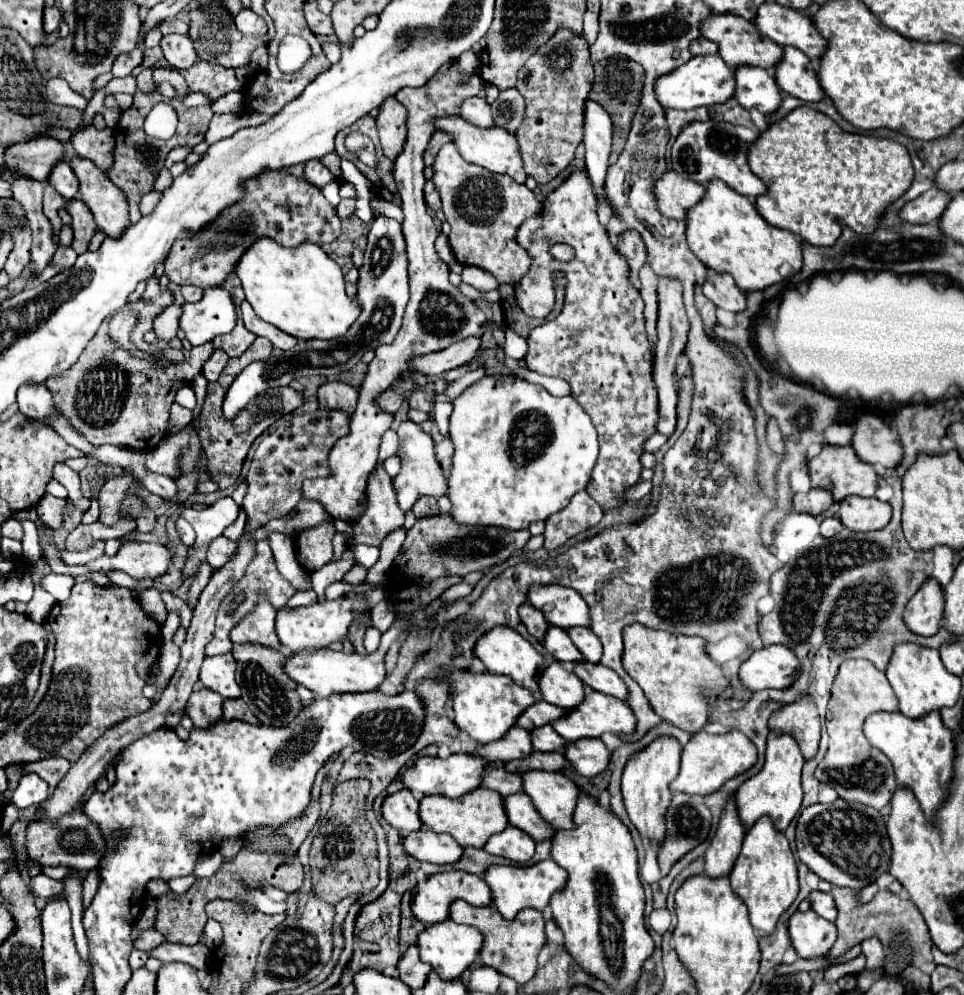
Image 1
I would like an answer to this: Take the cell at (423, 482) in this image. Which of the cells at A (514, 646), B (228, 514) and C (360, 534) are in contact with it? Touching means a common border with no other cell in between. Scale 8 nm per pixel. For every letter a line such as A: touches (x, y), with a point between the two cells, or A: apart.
A: apart
B: apart
C: touches (396, 497)

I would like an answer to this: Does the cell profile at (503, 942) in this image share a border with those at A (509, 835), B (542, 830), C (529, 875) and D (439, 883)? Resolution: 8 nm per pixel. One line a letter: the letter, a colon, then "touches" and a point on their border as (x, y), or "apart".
A: apart
B: apart
C: touches (516, 913)
D: touches (466, 902)

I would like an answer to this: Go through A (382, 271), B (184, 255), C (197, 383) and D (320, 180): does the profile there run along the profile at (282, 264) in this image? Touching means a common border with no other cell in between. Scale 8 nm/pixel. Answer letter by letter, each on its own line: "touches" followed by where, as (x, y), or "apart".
A: touches (339, 336)
B: touches (274, 240)
C: apart
D: apart

